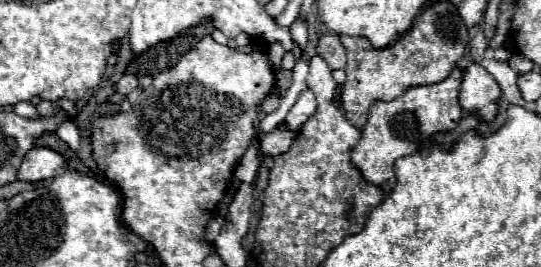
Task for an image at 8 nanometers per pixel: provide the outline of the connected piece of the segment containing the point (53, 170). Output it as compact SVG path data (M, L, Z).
M33 147L25 157L17 171L17 179L21 181L41 181L51 179L59 173L59 169L65 165L65 159L61 153L49 149L49 147Z

